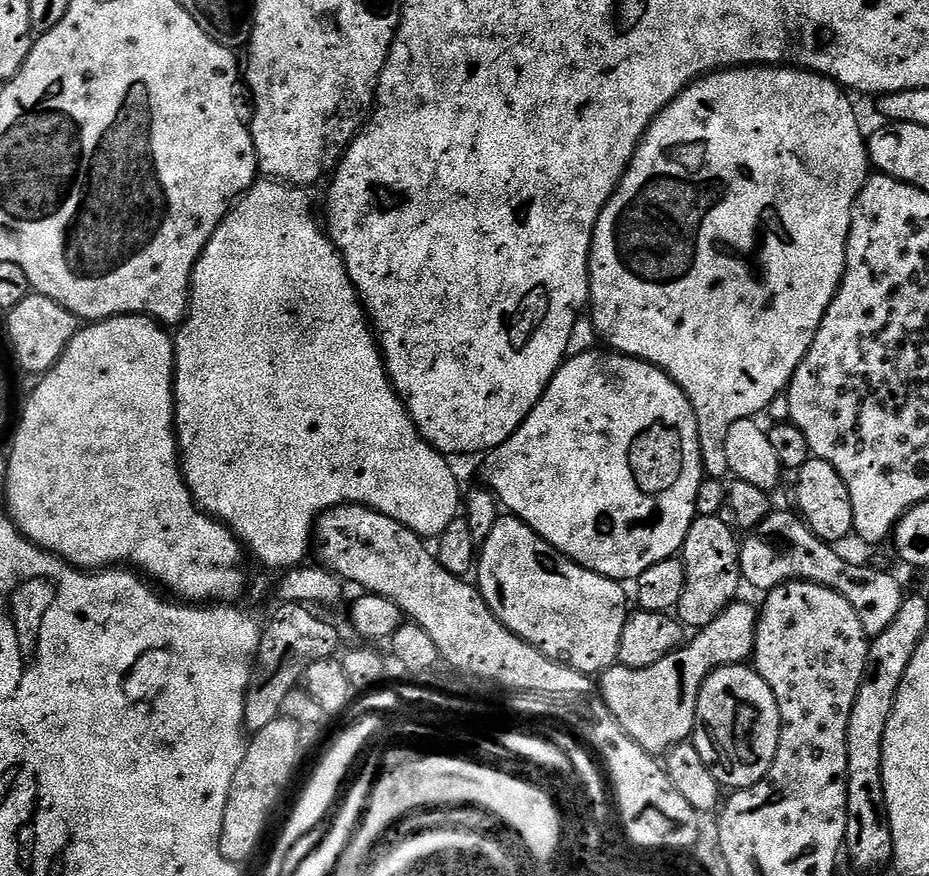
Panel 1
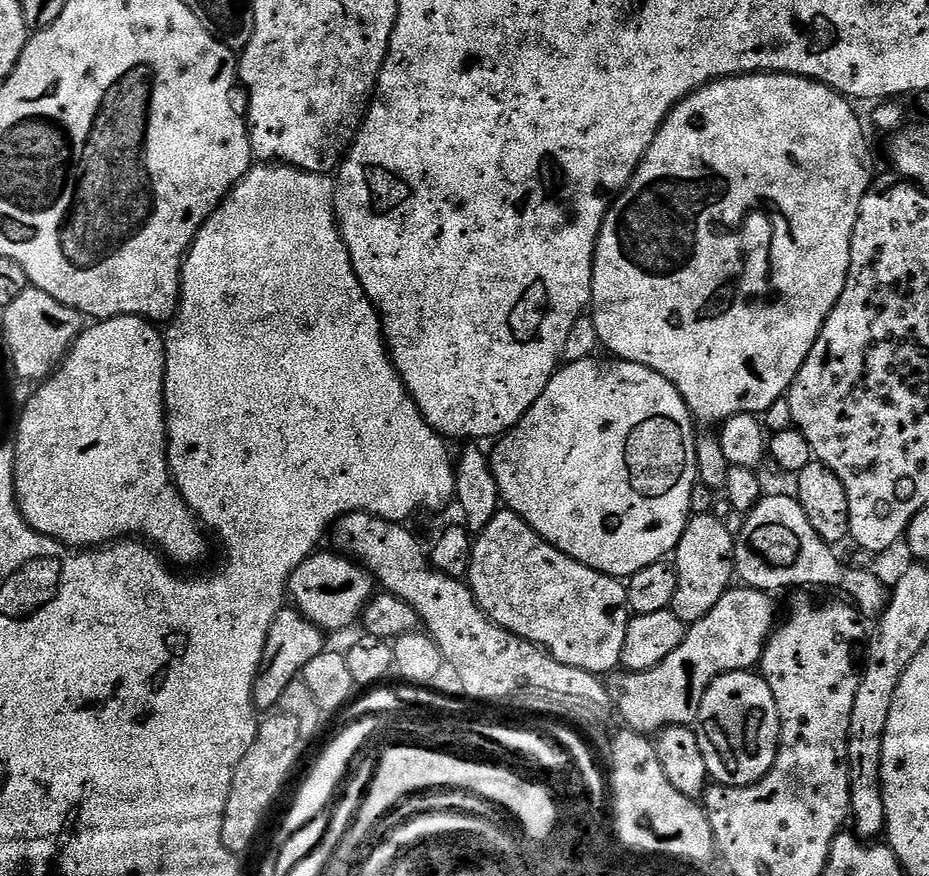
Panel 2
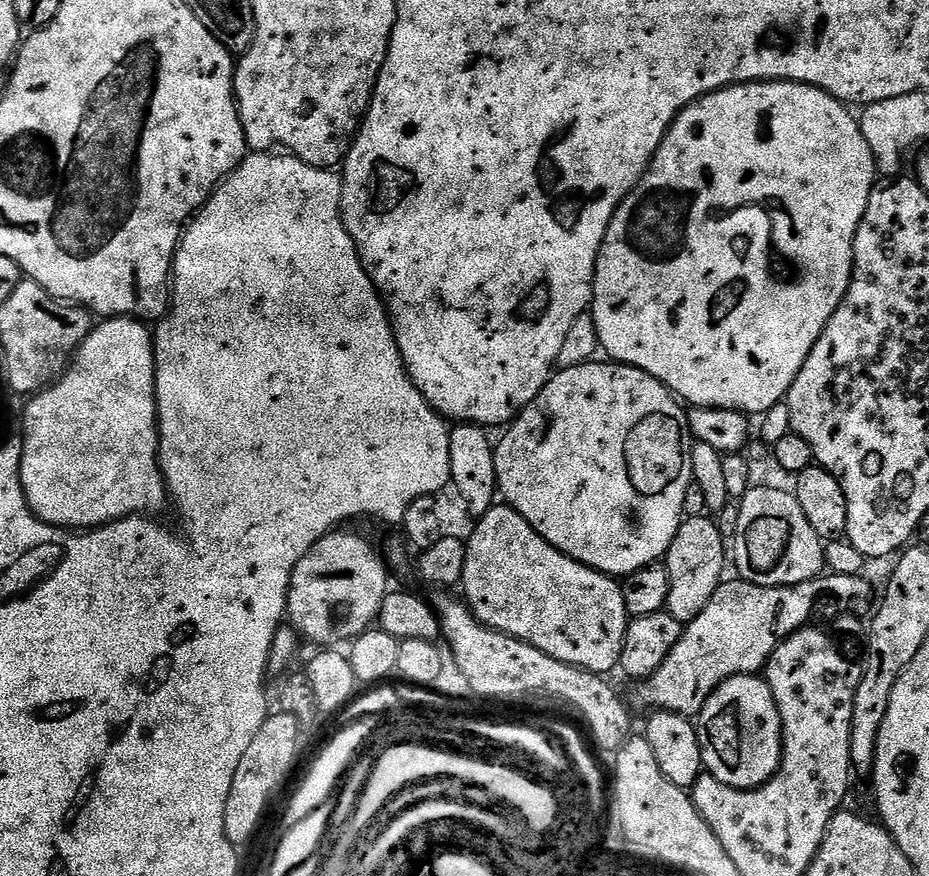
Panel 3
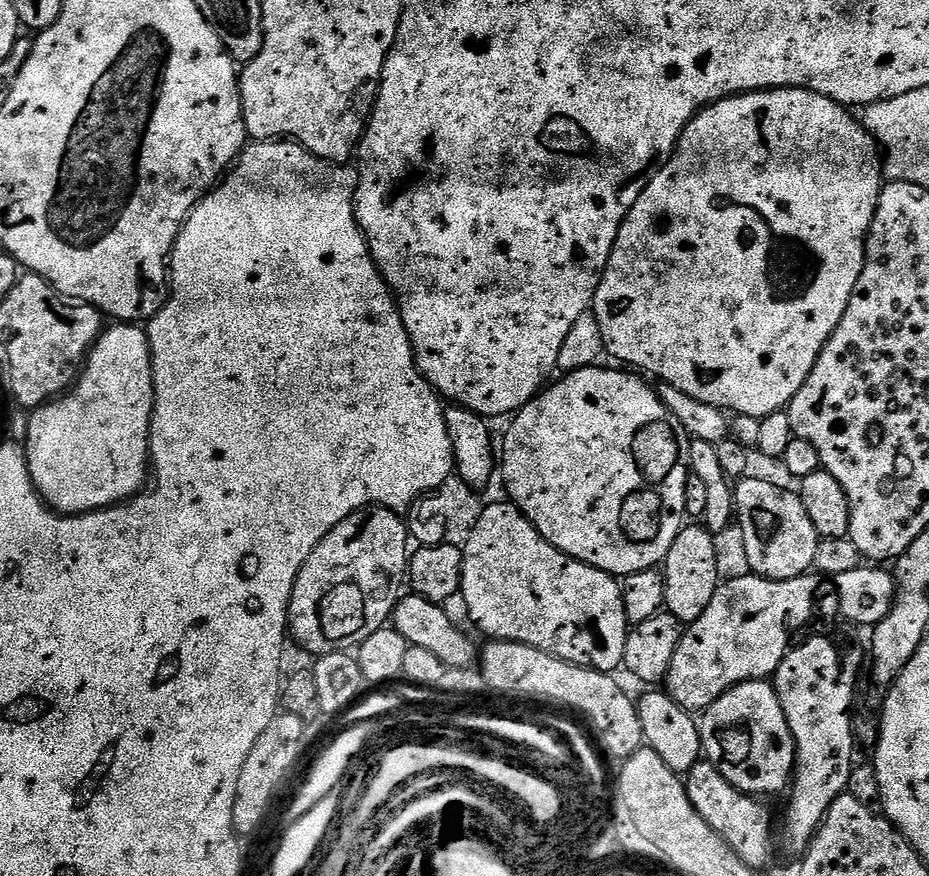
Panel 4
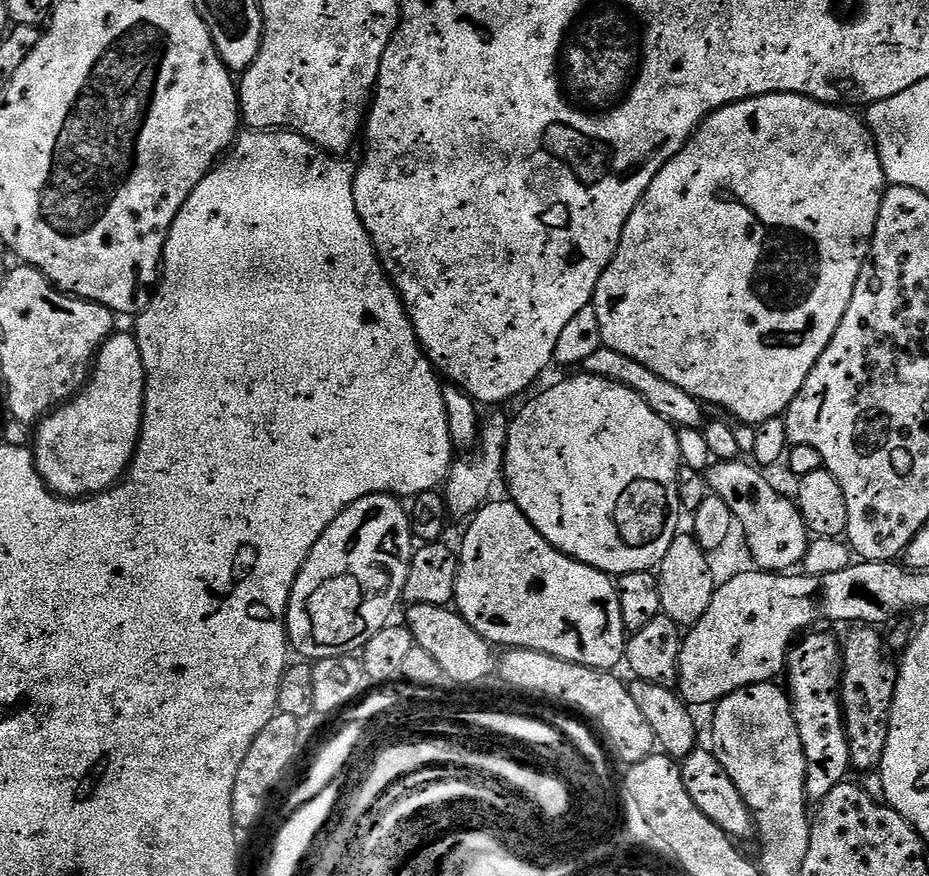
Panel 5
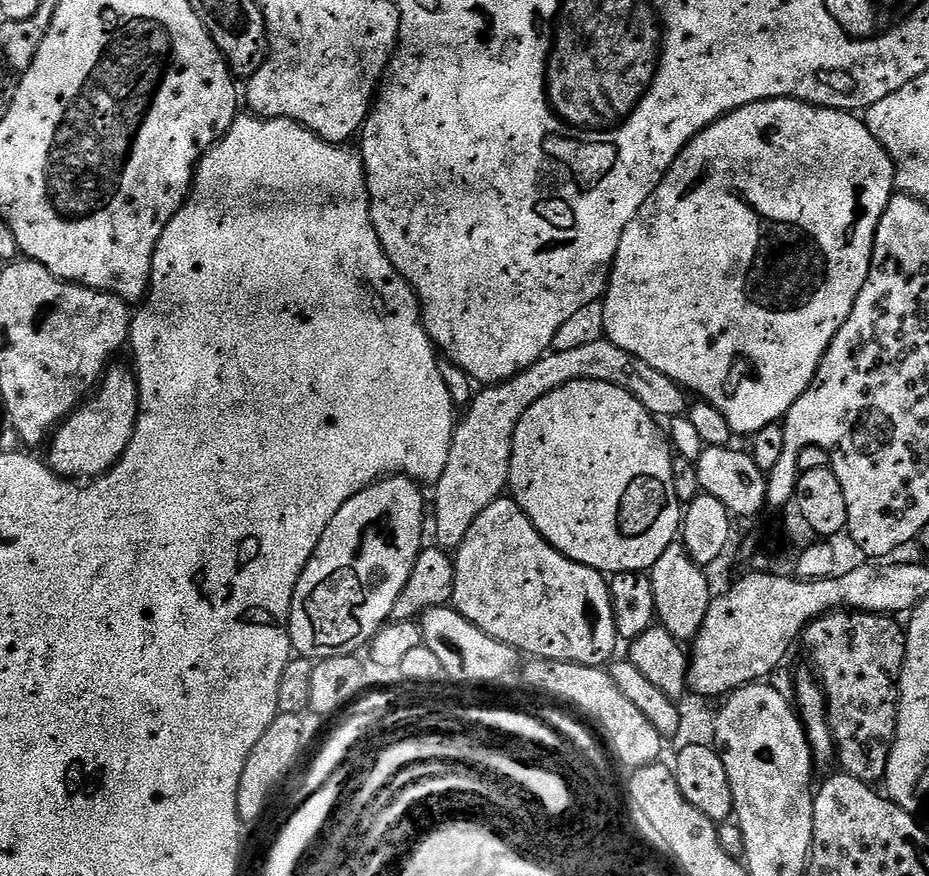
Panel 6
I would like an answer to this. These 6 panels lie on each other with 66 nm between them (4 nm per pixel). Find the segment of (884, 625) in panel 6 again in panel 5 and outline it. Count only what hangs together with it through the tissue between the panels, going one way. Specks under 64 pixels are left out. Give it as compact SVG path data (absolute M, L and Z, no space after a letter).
M856 626L853 632L842 640L842 655L844 657L844 678L840 682L840 704L844 708L844 729L848 735L852 768L860 772L875 773L880 766L880 759L886 750L886 738L890 734L890 714L892 699L896 689L896 674L898 664L888 657L888 648L872 626Z

